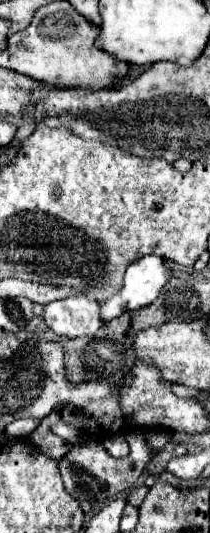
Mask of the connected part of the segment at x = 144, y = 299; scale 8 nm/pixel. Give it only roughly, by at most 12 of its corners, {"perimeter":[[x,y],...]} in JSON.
{"perimeter":[[145,255],[99,305],[103,323],[153,303],[167,283],[163,257]]}

